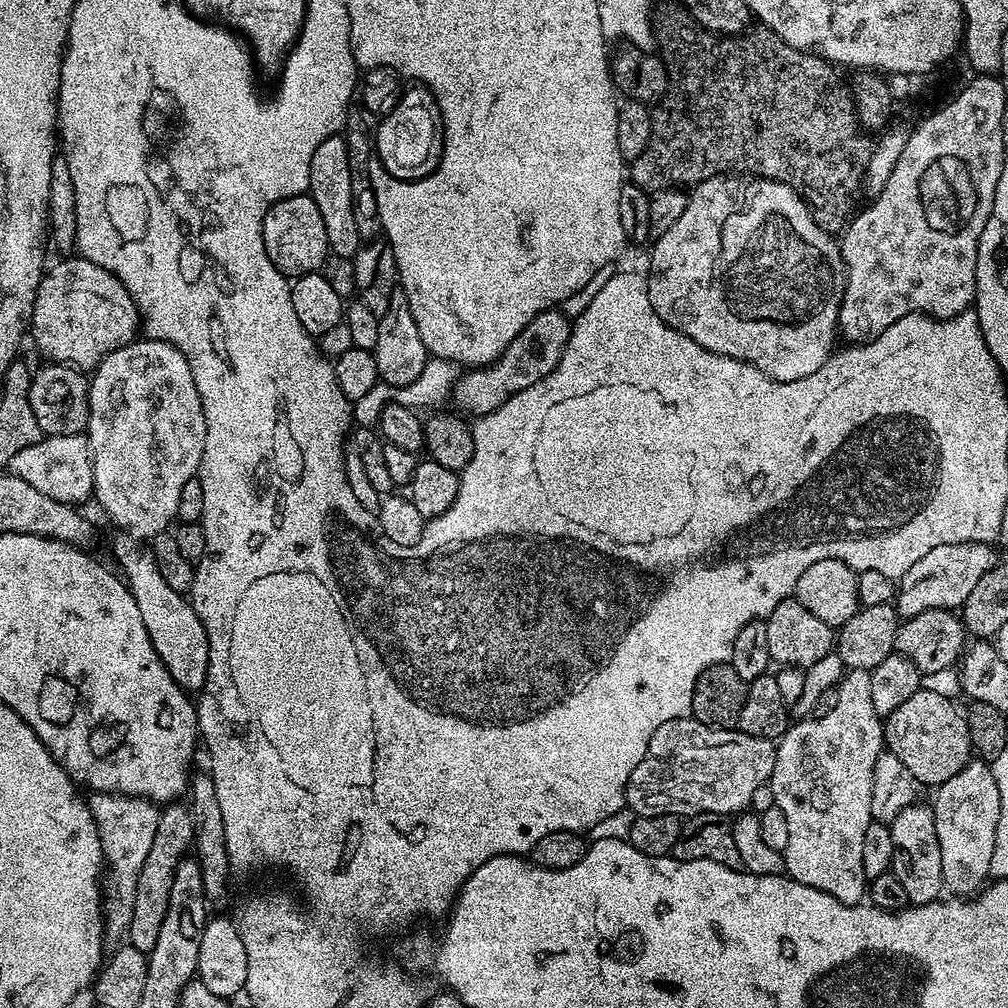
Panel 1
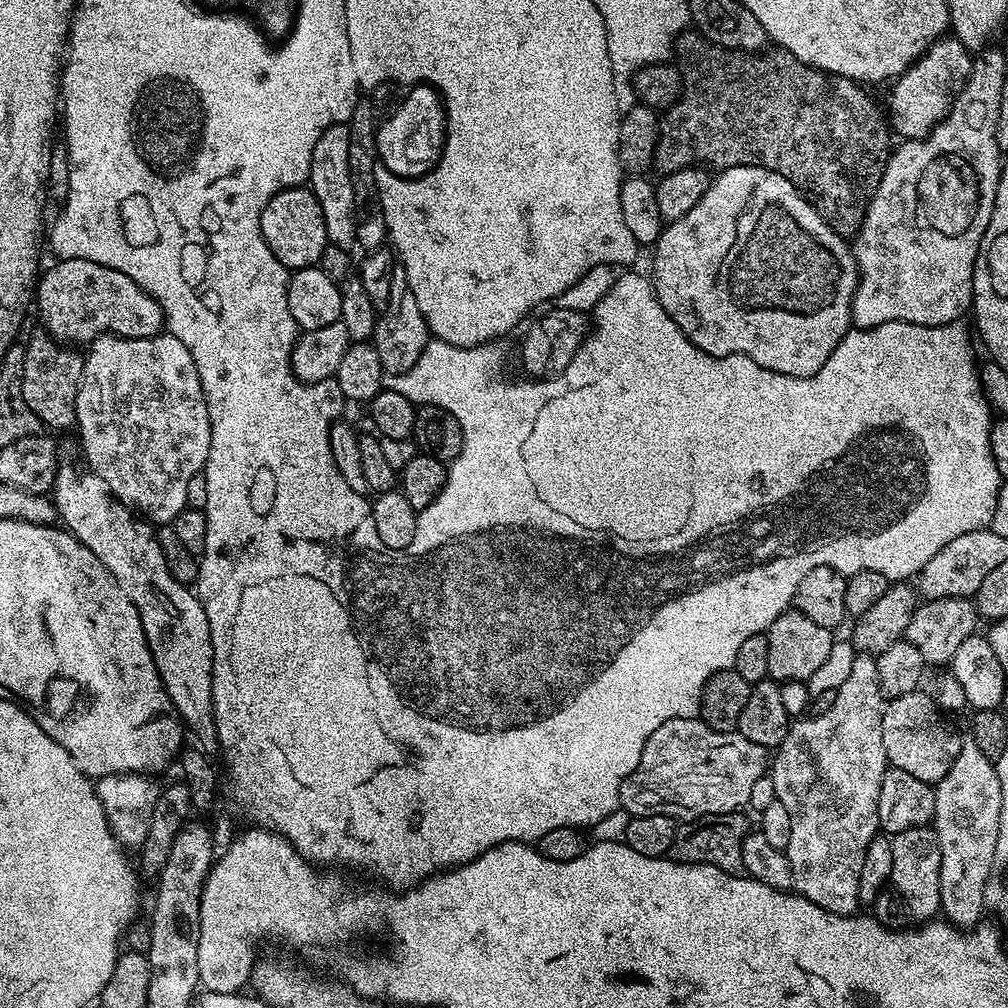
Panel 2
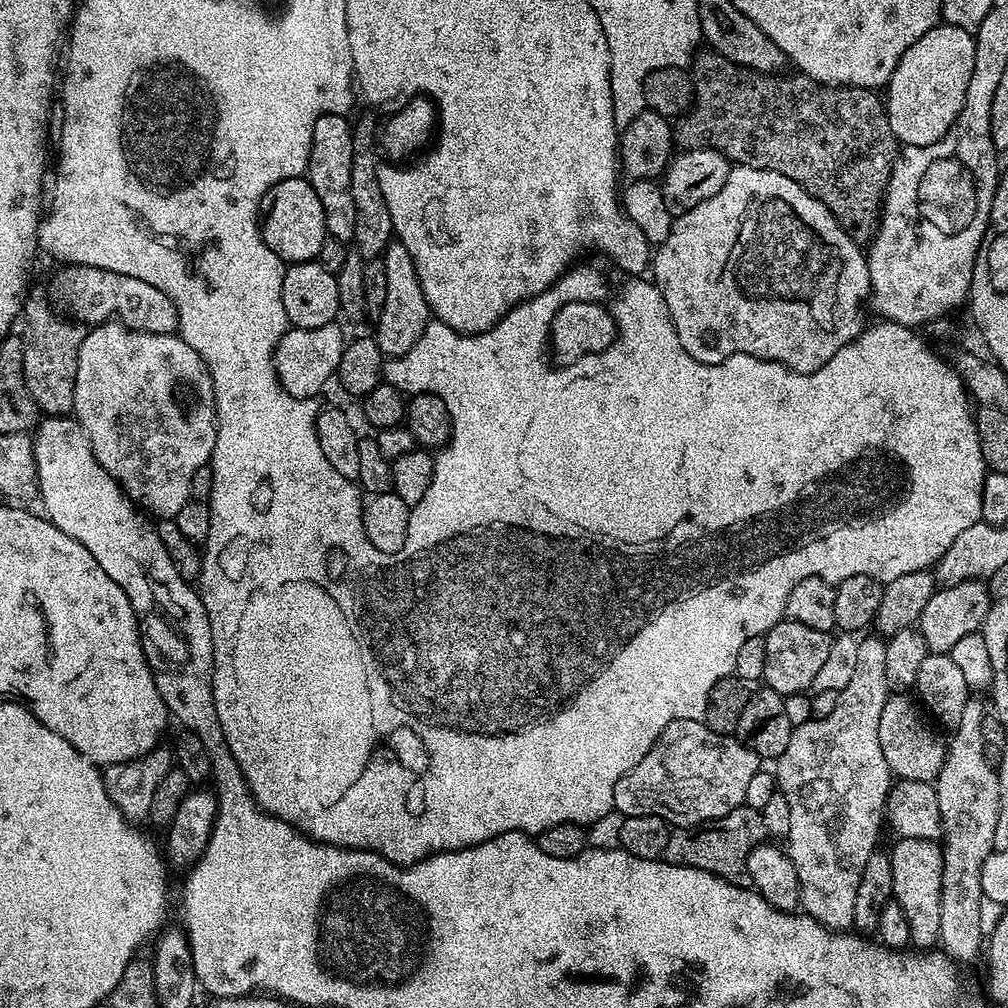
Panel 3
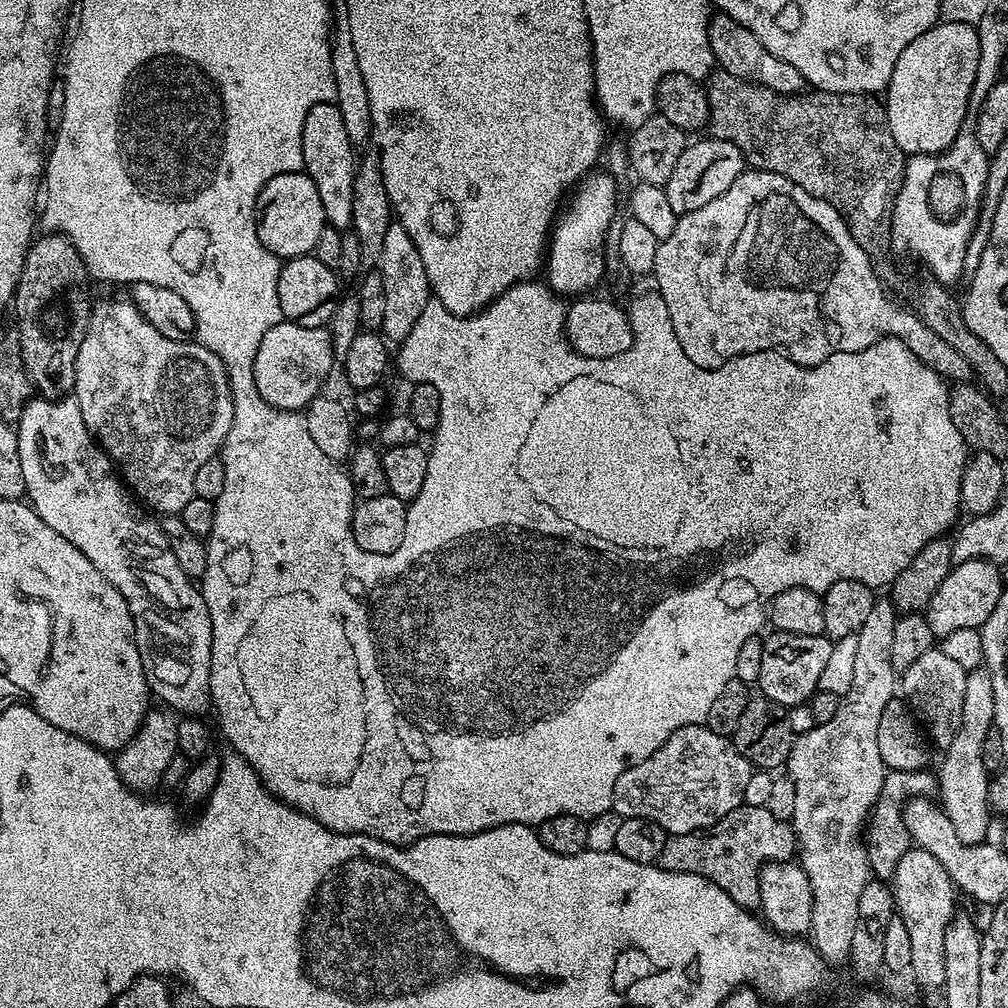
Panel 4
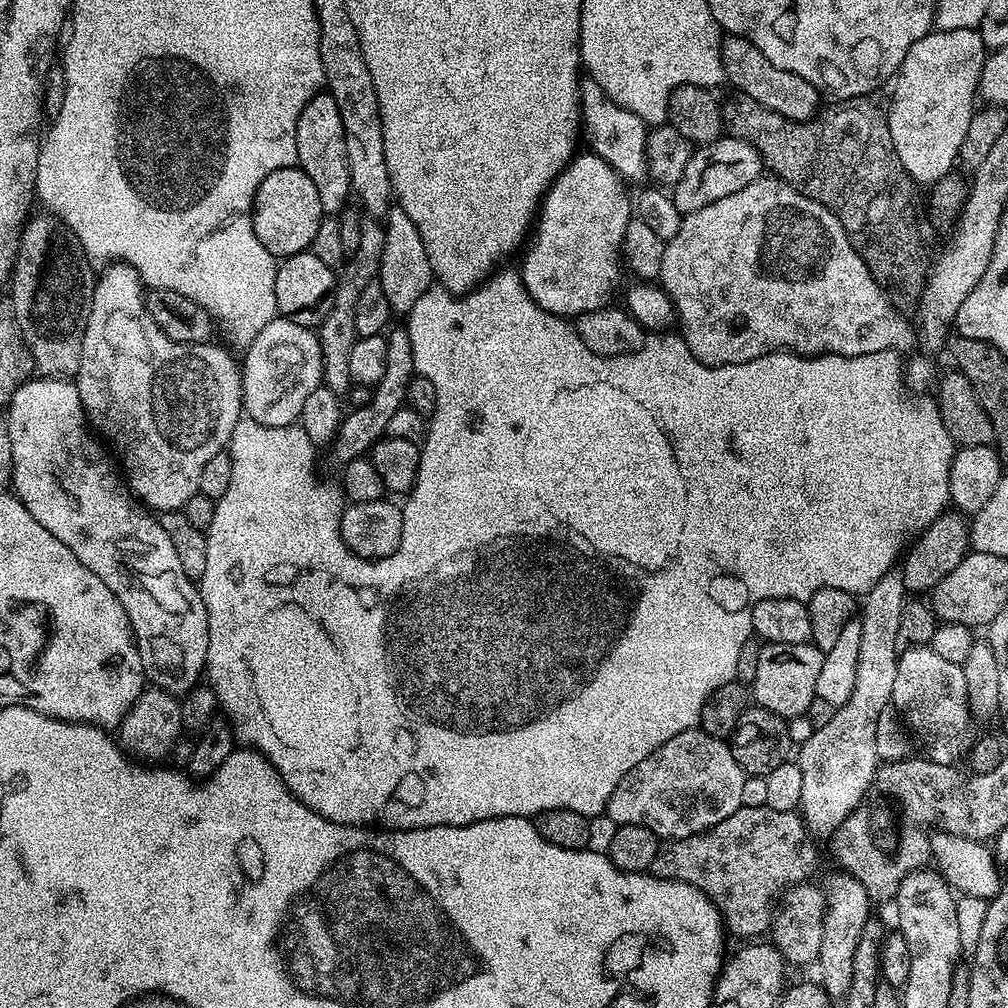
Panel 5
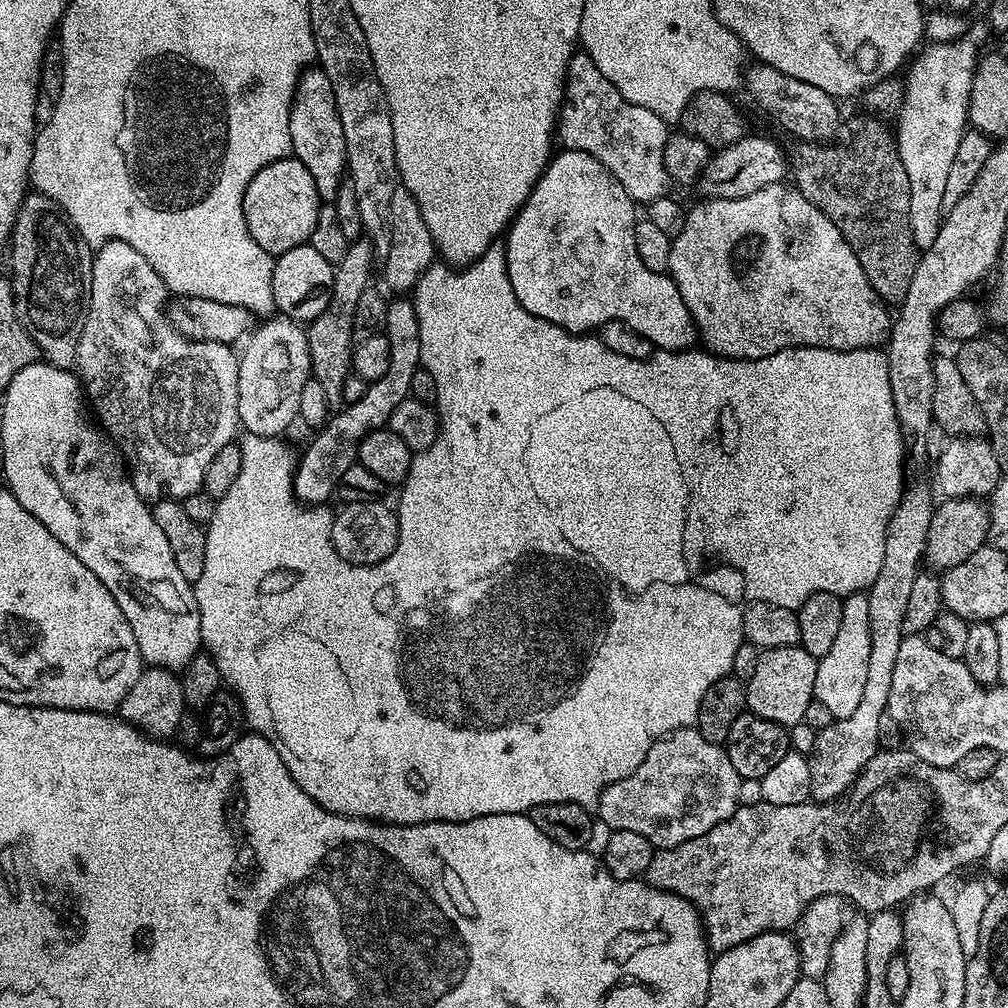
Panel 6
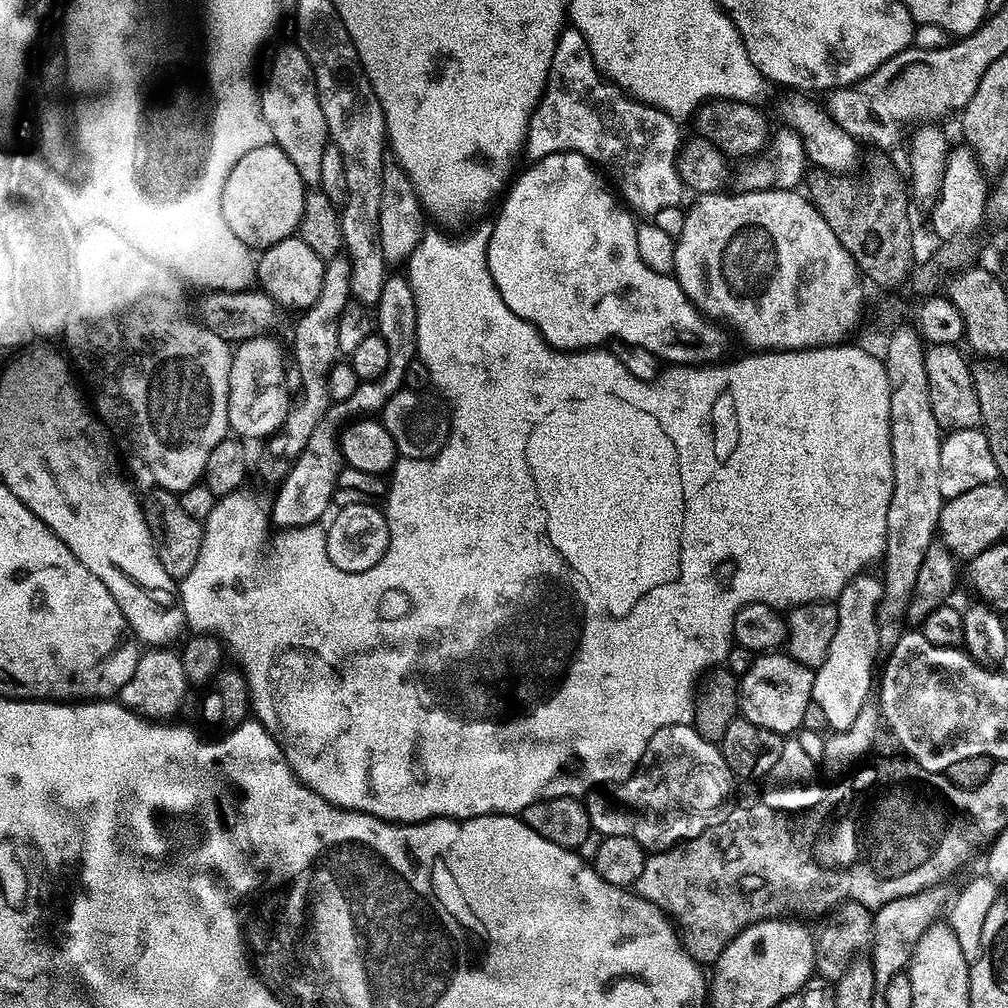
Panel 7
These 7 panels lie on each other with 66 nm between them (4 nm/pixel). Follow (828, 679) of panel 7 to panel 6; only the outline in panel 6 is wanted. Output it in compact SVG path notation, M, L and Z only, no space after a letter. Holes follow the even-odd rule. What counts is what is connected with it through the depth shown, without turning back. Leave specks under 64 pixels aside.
M864 592L843 597L842 623L830 650L819 657L814 678L814 699L829 708L833 720L850 718L862 702L862 689L866 686L866 665L870 662L870 606Z

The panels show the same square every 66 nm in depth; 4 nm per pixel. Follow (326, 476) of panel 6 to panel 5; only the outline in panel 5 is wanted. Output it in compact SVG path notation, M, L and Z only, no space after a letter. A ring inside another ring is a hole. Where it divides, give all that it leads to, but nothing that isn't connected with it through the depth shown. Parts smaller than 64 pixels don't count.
M393 327L387 333L386 339L386 374L382 374L380 381L372 389L372 397L366 406L353 407L348 416L345 415L340 421L340 428L332 439L330 451L340 466L346 465L351 460L361 459L365 454L371 453L379 440L383 440L388 427L390 417L397 410L405 407L408 398L408 383L412 381L416 367L414 366L414 350L410 350L410 334L407 327Z

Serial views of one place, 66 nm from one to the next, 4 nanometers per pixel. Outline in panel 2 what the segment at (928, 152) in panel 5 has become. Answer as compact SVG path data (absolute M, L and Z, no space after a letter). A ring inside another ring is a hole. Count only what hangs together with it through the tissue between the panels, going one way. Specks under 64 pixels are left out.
M944 36L931 45L895 79L890 96L888 118L893 131L903 139L923 139L938 121L943 120L972 69L973 57L955 36Z

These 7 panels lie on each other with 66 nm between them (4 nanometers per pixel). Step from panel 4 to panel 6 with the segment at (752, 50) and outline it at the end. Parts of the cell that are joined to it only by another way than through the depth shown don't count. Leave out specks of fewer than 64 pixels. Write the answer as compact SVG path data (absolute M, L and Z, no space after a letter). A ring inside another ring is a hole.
M759 62L753 63L753 68L749 67L747 71L743 73L742 76L742 84L746 89L748 87L748 92L750 95L756 99L756 104L761 108L762 111L768 112L768 116L773 120L776 124L781 124L782 127L785 128L786 131L789 132L792 136L797 136L797 141L807 142L810 144L818 144L821 142L832 142L832 140L836 136L836 131L840 128L840 112L836 109L836 104L838 104L837 97L831 96L830 94L826 94L826 90L818 90L818 86L810 86L810 82L802 82L802 78L790 78L790 74L782 74L782 70L774 70L774 66L770 66L769 64L761 64Z

